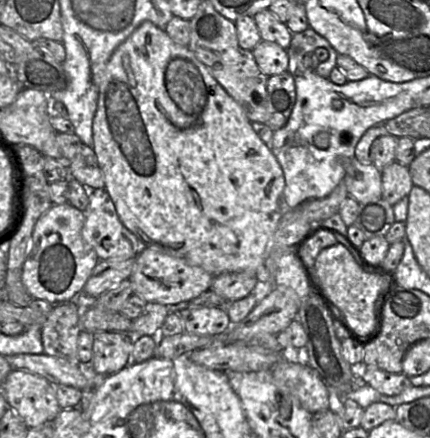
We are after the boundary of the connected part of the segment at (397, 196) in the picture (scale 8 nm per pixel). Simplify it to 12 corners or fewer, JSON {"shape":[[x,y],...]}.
{"shape":[[395,161],[382,171],[382,198],[391,206],[414,184],[408,167]]}

